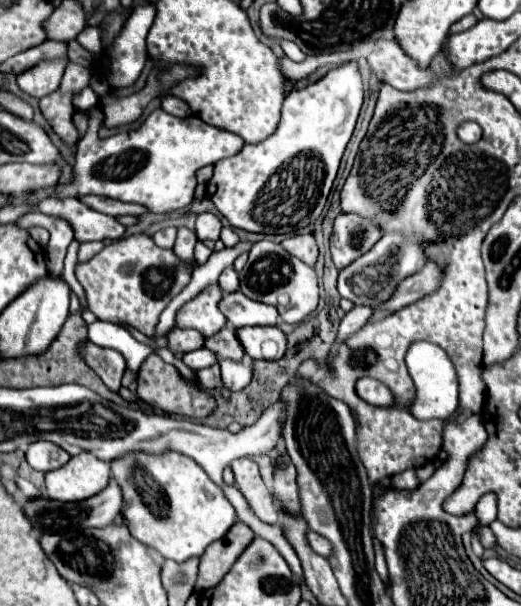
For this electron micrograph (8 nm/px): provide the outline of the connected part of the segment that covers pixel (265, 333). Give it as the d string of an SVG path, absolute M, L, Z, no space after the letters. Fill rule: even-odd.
M237 328L237 340L253 360L279 360L285 354L287 338L279 328Z

